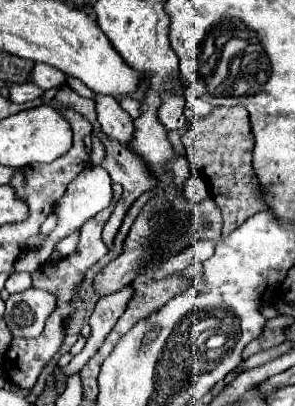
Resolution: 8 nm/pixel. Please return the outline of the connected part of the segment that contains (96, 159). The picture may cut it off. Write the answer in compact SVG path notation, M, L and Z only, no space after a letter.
M91 134L91 138L93 138L93 152L91 152L91 164L93 166L101 166L101 162L103 162L103 158L105 158L105 146L103 146L103 142L95 136L95 134Z

